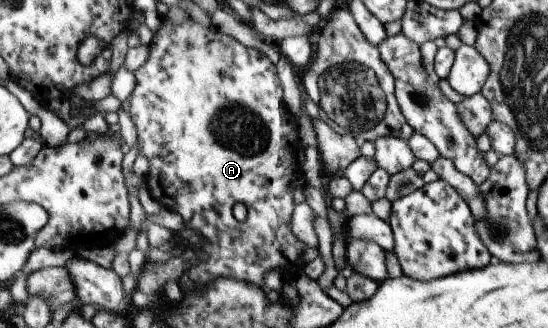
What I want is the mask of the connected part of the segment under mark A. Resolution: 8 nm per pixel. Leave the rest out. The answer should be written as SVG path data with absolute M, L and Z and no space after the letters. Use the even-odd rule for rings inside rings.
M162 17L161 26L153 33L151 42L147 45L146 60L134 70L133 75L135 76L135 85L128 95L128 112L136 129L136 144L138 144L139 155L144 156L148 161L148 172L144 177L144 187L159 205L180 214L185 228L199 232L205 240L201 250L190 246L186 250L186 256L184 257L185 269L177 280L182 297L185 297L186 291L197 291L203 287L203 284L209 283L209 280L218 277L235 278L262 287L263 276L270 269L278 269L285 280L293 279L302 274L305 263L300 255L307 246L300 242L290 230L291 214L295 207L292 201L292 192L290 192L290 178L296 172L296 167L292 167L292 160L294 160L296 153L305 146L300 144L294 118L283 103L283 90L272 62L264 53L255 48L243 46L230 35L220 33L211 25L202 26L190 17L181 24L175 24ZM234 204L242 204L246 209L244 222L234 219L232 215Z

